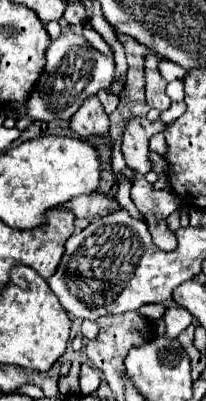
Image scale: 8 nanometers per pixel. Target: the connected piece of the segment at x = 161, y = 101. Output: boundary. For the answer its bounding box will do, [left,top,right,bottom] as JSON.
[145,52,171,112]

